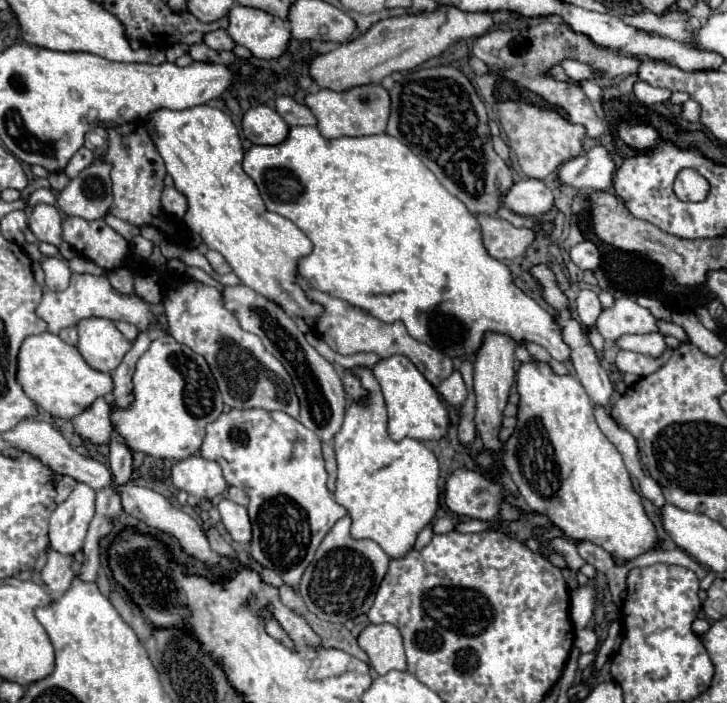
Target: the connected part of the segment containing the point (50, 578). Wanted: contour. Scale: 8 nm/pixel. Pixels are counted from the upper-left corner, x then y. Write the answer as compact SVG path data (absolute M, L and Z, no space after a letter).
M50 550L48 562L40 572L42 582L50 592L64 594L64 590L68 590L68 586L70 586L70 582L74 578L72 562L74 562L74 556L64 556L64 554L56 552L56 550Z

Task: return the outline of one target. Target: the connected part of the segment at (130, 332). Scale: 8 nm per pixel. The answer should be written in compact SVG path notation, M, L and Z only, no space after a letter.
M84 318L78 328L78 352L100 372L112 372L132 348L138 328L128 322L114 322L106 318Z

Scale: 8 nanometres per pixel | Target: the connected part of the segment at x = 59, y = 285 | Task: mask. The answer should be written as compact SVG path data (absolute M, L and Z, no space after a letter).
M50 256L50 258L42 258L40 262L44 274L46 274L46 286L50 290L66 290L68 282L70 282L70 268L66 264L66 260Z

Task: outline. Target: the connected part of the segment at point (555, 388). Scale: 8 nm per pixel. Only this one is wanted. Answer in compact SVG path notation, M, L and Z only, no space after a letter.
M532 360L520 364L516 386L520 394L516 414L518 422L516 430L500 450L500 462L512 476L530 510L548 514L548 518L574 542L590 540L624 560L634 560L636 556L654 548L656 530L644 512L640 496L632 488L630 474L622 462L620 452L598 428L594 420L594 404L582 384L572 374L556 374L548 362Z

